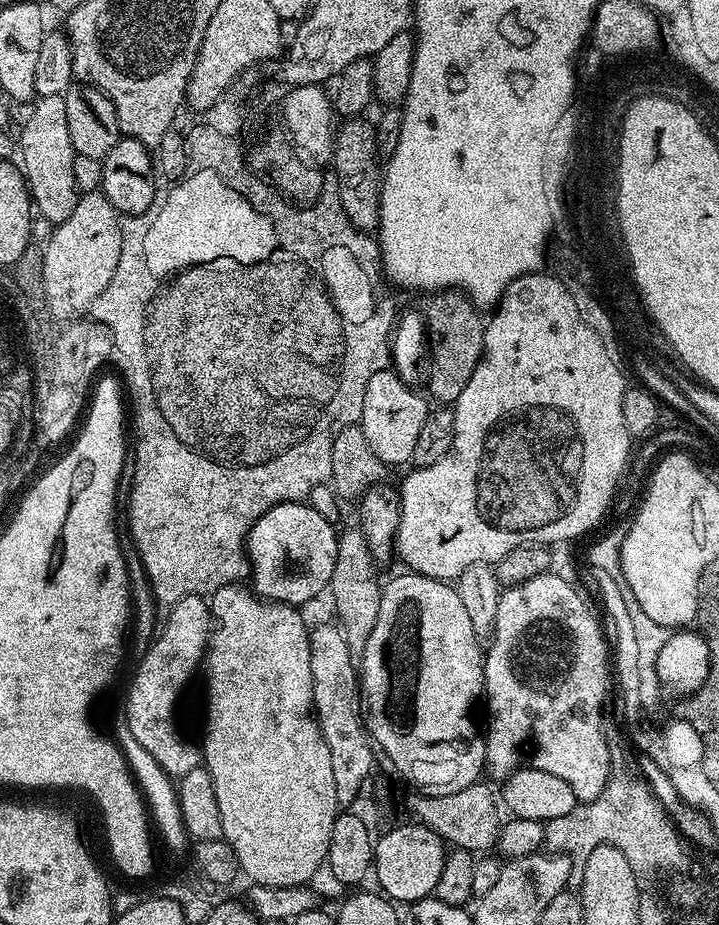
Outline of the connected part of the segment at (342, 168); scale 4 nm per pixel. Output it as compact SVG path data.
M348 122L345 123L348 124L345 128L339 129L333 163L334 169L336 168L336 184L340 187L338 197L340 208L359 232L368 234L380 223L382 160L380 164L376 155L381 155L382 149L376 140L375 127L371 123L369 125L356 123L360 122Z

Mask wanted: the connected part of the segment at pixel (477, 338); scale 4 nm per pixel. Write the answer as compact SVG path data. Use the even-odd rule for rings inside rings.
M459 289L438 290L431 293L422 308L426 342L430 346L430 374L428 376L429 397L440 404L452 404L461 396L466 383L473 376L484 351L484 318L481 318L477 305Z

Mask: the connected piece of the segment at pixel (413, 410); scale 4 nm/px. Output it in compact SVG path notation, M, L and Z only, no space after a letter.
M392 370L375 372L366 382L366 398L362 402L362 414L359 426L370 441L370 450L386 466L408 464L414 454L414 445L418 443L418 434L426 422L430 404L412 388L407 388L405 377Z

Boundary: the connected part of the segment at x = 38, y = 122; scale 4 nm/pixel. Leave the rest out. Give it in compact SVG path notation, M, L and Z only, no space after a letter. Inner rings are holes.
M63 95L39 97L32 106L32 113L18 135L18 164L35 211L39 215L41 212L49 220L49 225L55 226L70 218L81 198L74 182L74 158L77 154L70 142L70 129L66 127L66 102Z

